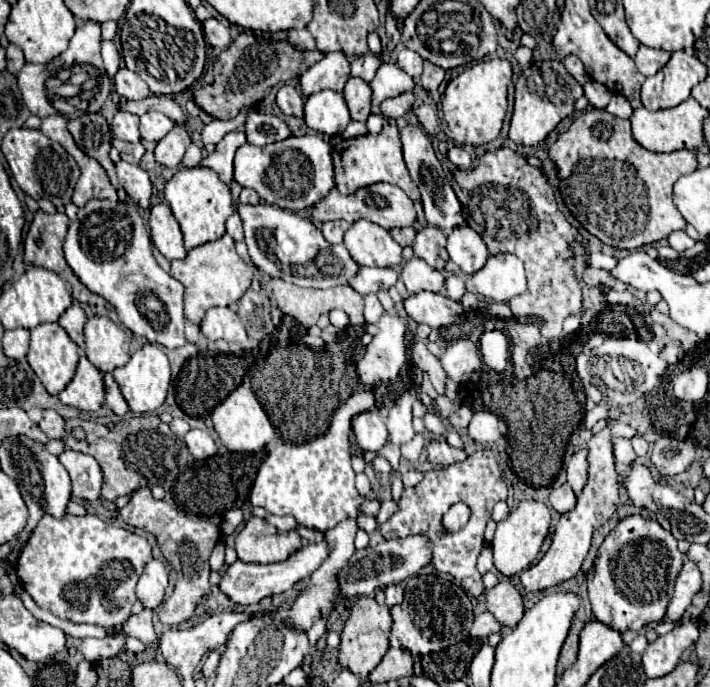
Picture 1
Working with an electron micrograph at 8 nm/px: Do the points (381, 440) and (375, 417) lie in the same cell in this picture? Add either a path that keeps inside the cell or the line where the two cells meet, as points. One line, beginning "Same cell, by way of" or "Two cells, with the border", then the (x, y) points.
Same cell, by way of (379, 429)

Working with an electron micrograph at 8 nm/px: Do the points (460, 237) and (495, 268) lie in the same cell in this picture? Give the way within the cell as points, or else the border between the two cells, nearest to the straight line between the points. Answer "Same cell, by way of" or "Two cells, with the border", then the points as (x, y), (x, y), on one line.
Two cells, with the border (468, 277), (481, 270), (487, 263), (490, 255)

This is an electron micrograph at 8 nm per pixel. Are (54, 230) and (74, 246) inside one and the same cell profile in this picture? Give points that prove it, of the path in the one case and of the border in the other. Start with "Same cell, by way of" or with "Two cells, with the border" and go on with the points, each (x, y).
Two cells, with the border (70, 222), (63, 244), (65, 260), (71, 267), (71, 270), (77, 275), (77, 278), (91, 292), (102, 296), (106, 300), (107, 305)

